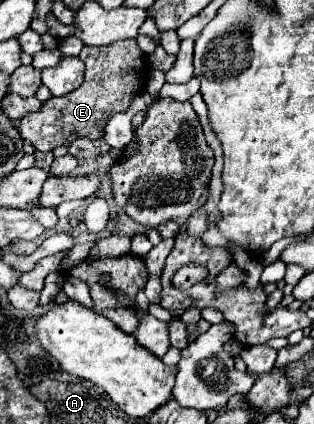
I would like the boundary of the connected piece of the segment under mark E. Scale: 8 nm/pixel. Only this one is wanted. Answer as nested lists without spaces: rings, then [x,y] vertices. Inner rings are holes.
[[[124,39],[110,47],[86,45],[80,51],[80,59],[86,63],[86,81],[76,91],[64,97],[50,97],[38,111],[26,113],[20,121],[16,121],[16,129],[22,139],[34,143],[34,147],[42,153],[48,153],[58,145],[68,145],[82,135],[98,139],[108,117],[128,109],[128,103],[142,85],[142,75],[138,73],[146,67],[146,55],[138,49],[136,39]]]

